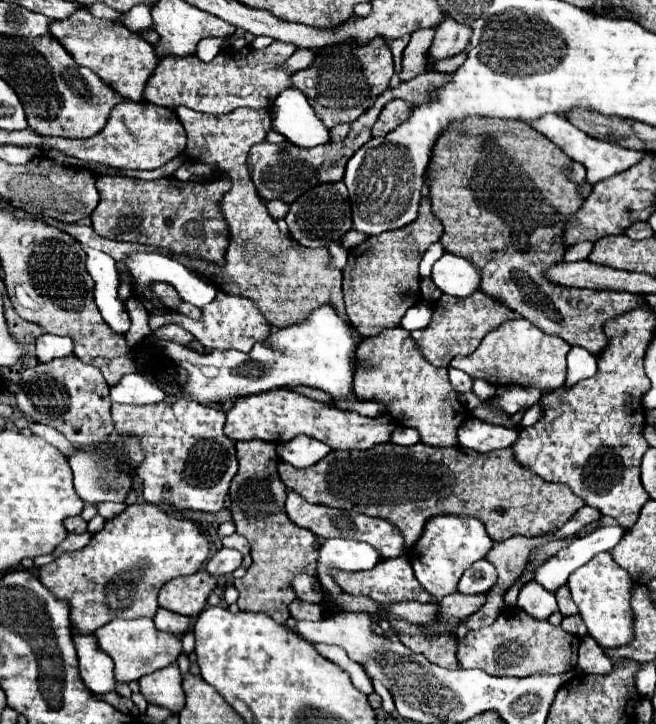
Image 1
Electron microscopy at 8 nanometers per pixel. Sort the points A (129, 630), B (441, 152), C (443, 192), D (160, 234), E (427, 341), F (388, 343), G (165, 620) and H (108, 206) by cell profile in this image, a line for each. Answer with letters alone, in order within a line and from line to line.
A
B C
D H
E
F
G

